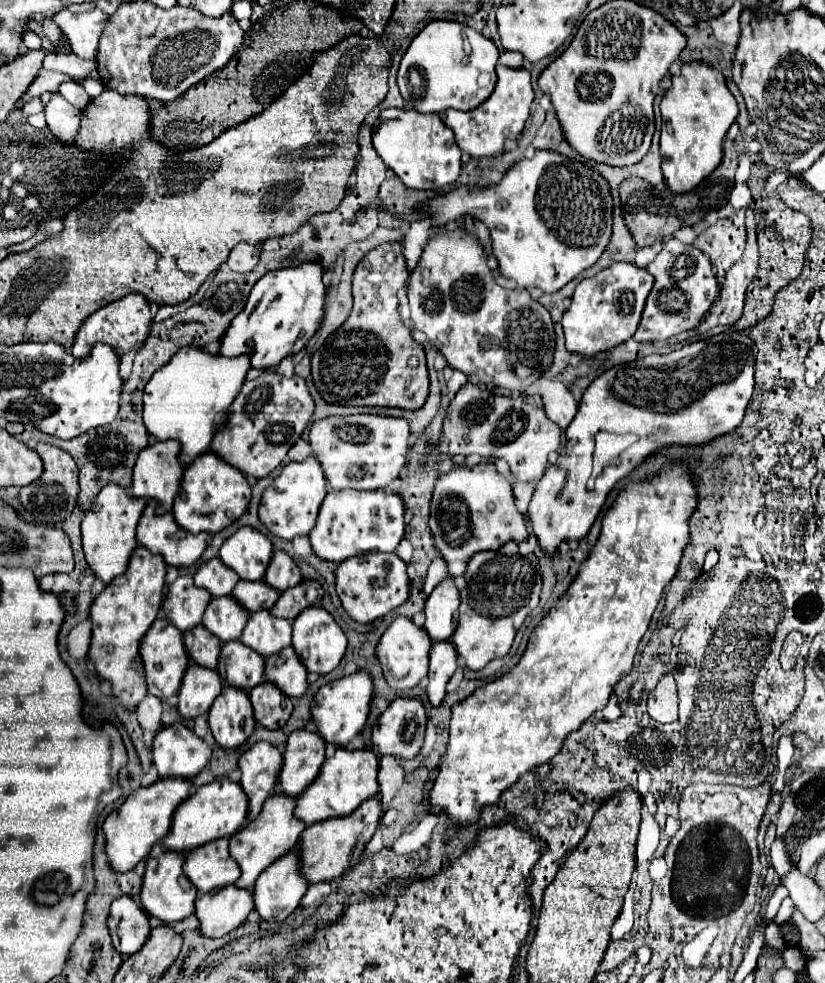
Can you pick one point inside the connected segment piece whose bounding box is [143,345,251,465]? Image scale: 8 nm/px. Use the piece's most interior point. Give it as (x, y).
(181, 401)

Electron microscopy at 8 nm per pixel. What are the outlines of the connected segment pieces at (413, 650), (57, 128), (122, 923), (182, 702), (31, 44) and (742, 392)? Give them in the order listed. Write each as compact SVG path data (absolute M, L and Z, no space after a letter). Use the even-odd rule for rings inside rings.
M397 617L389 629L383 633L379 645L377 645L377 657L383 665L383 673L387 683L395 691L405 691L413 689L429 671L429 649L431 649L431 639L427 637L427 631L415 625L409 617Z
M53 93L49 103L45 105L45 117L47 117L47 127L67 143L75 141L75 133L79 129L79 117L81 111L75 109L69 101L61 97L61 93Z
M123 895L115 899L111 905L109 931L113 937L115 949L123 957L139 951L151 931L147 911L131 895Z
M191 663L185 671L179 689L179 713L187 719L207 713L215 697L221 693L221 689L223 683L215 669L205 669L201 665Z
M30 30L23 33L22 40L28 50L39 50L42 47L41 38Z
M731 329L667 355L647 355L631 363L615 365L591 381L575 419L565 431L565 441L559 449L561 457L557 457L537 481L529 503L533 533L541 549L555 553L561 541L583 539L613 485L653 451L673 443L701 445L735 429L753 393L755 357L757 347L753 339L743 331ZM599 431L635 433L639 441L621 453L617 465L603 467L603 473L595 479L595 489L589 491L587 479L591 477L593 437Z

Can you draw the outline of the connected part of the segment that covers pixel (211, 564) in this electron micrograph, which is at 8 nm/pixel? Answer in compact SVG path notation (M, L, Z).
M209 559L205 561L197 573L195 573L195 585L207 589L213 597L229 595L233 587L237 585L239 577L233 569L227 569L227 565L221 559Z

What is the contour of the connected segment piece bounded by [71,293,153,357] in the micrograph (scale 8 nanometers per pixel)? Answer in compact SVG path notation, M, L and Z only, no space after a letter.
M131 293L131 295L125 295L121 299L115 301L115 305L105 305L103 309L95 311L91 315L91 319L87 319L91 323L85 323L77 335L75 335L75 343L73 343L73 349L71 353L75 357L87 357L87 351L95 345L95 343L109 343L111 347L115 347L121 355L127 353L129 349L133 349L137 343L143 343L147 339L147 333L149 333L149 327L151 327L151 311L149 311L149 303L143 295L137 295L137 293Z

